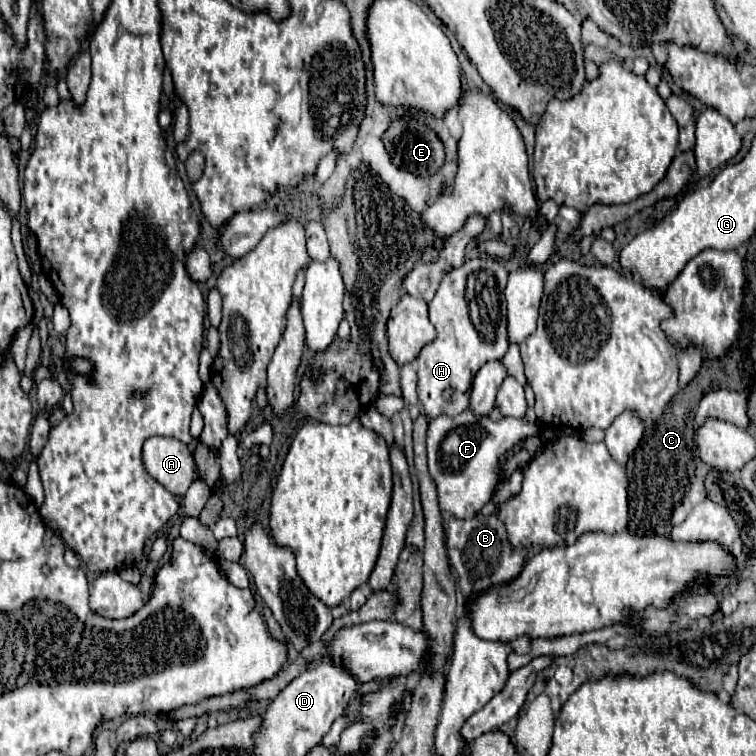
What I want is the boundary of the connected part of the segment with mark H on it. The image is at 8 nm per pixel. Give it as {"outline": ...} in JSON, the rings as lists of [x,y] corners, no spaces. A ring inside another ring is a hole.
{"outline":[[[468,259],[462,267],[450,271],[436,291],[434,299],[428,305],[430,321],[436,327],[436,339],[422,347],[418,355],[418,397],[424,405],[424,411],[430,419],[438,415],[460,415],[470,407],[470,389],[472,379],[476,371],[492,359],[502,359],[508,349],[508,325],[506,325],[506,299],[504,299],[504,287],[506,287],[508,271],[494,259]]]}

